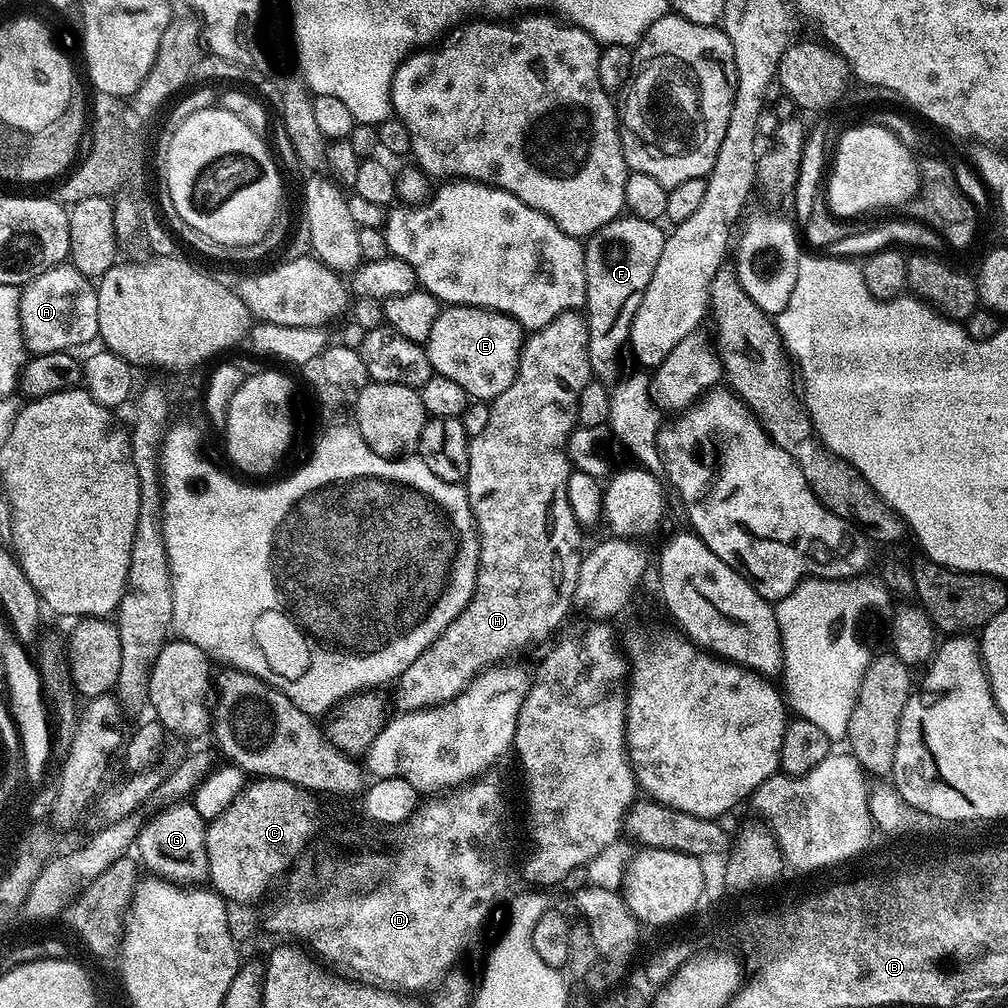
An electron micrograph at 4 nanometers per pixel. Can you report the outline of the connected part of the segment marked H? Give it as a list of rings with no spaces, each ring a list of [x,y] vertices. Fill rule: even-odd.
[[[579,311],[565,312],[525,339],[520,350],[520,369],[516,371],[516,380],[491,401],[489,425],[480,428],[468,446],[468,507],[482,541],[476,573],[478,590],[473,592],[468,605],[461,608],[456,620],[446,626],[443,634],[431,641],[425,652],[420,652],[404,665],[394,684],[397,713],[420,712],[452,700],[465,692],[485,670],[511,661],[508,660],[511,656],[543,640],[551,641],[557,635],[555,632],[559,630],[560,623],[567,618],[568,611],[574,608],[582,559],[582,526],[574,518],[574,510],[570,510],[570,498],[566,498],[570,461],[565,445],[578,424],[576,399],[591,379],[588,321]]]

